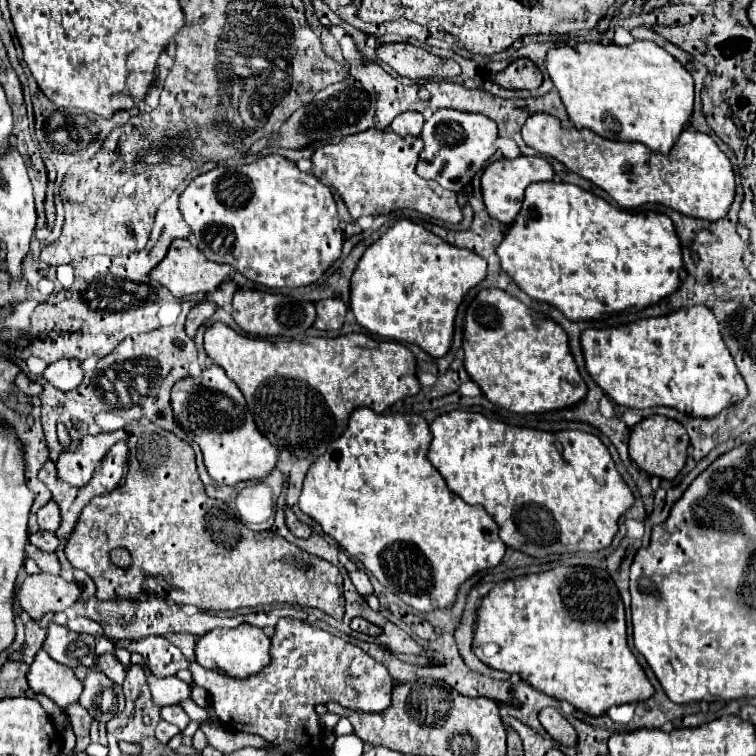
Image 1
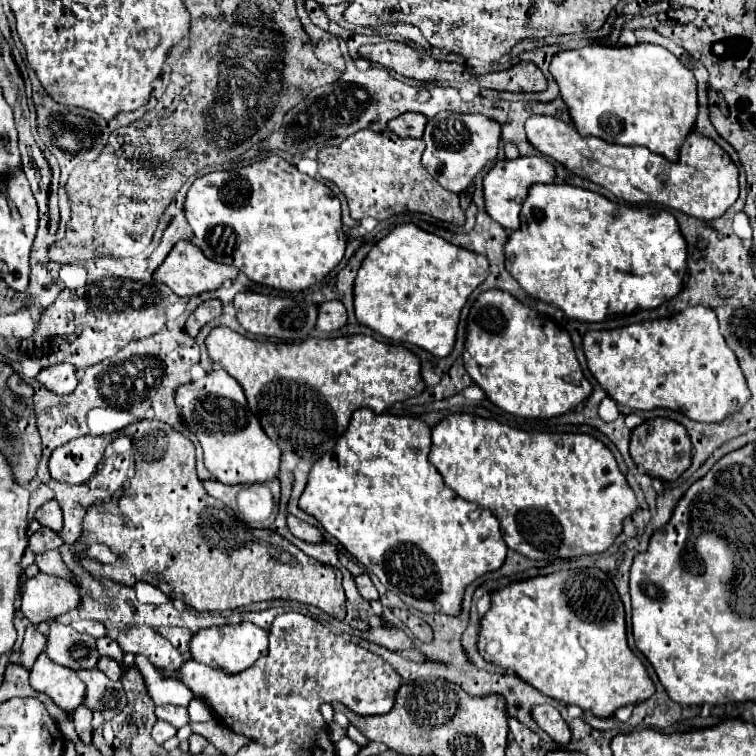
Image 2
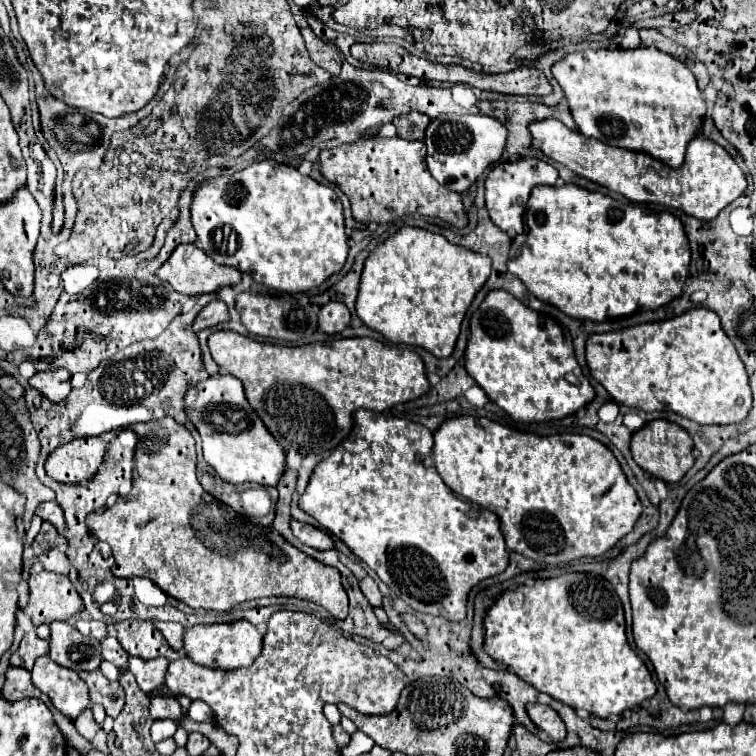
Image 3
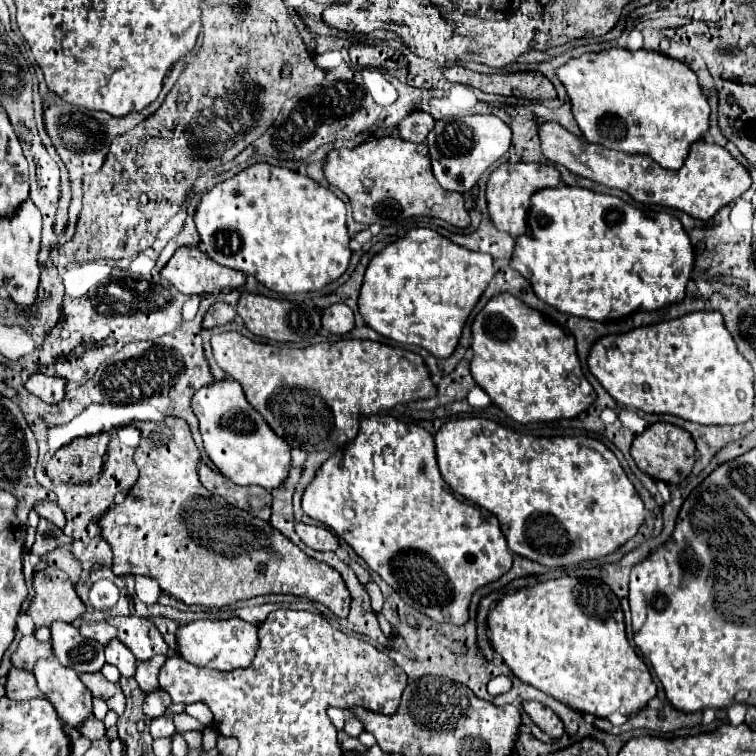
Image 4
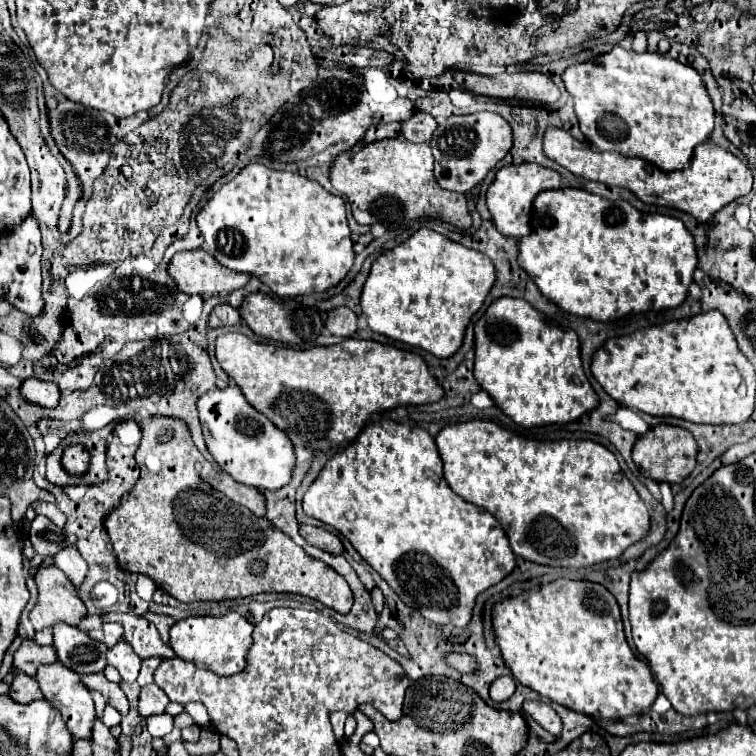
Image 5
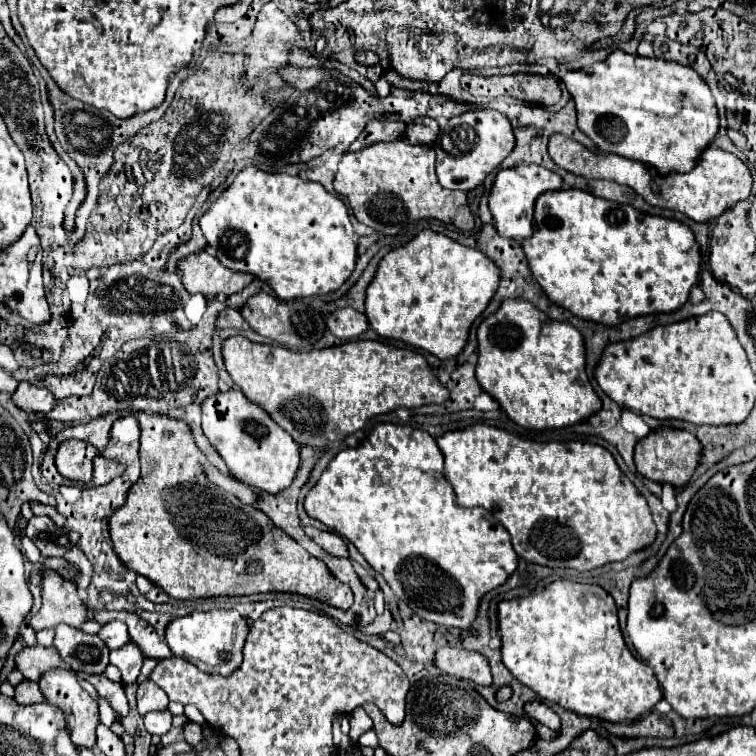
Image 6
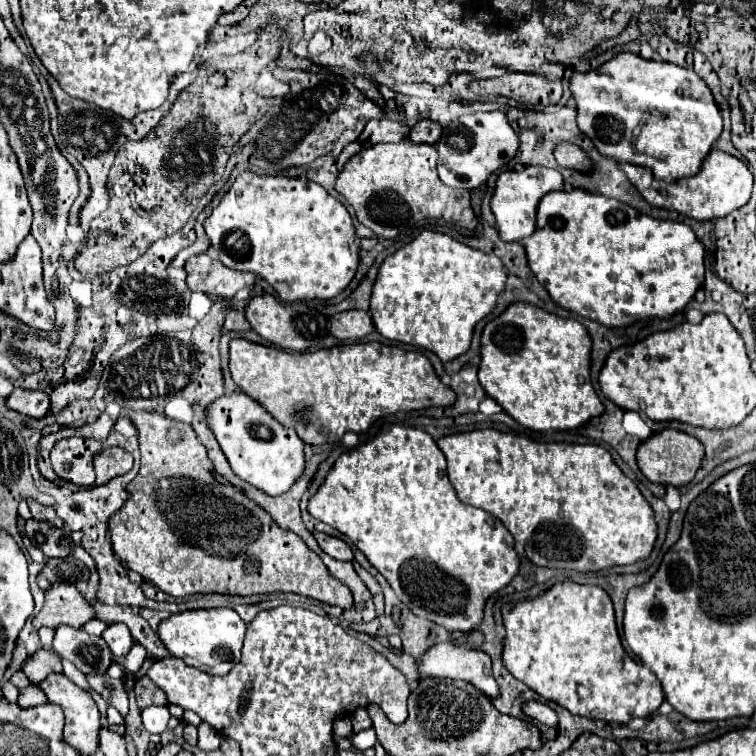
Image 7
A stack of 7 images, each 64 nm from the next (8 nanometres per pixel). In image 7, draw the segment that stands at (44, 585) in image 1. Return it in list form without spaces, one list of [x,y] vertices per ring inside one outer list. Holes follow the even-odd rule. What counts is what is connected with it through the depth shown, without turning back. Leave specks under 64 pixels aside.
[[[54,582],[50,590],[46,590],[44,608],[34,616],[34,628],[58,628],[62,624],[72,628],[82,628],[88,620],[94,618],[92,604],[76,590],[70,582]]]

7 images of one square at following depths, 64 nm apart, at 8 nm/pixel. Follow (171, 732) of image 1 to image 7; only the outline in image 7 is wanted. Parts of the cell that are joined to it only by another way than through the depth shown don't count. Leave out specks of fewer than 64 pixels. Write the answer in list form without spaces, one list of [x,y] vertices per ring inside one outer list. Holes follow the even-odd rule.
[[[148,706],[142,710],[142,720],[150,734],[162,734],[170,720],[170,712],[166,706]]]

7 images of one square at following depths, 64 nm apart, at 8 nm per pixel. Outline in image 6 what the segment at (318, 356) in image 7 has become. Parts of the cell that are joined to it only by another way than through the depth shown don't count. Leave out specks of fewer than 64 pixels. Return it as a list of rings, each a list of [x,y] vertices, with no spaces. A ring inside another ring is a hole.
[[[232,336],[224,340],[222,356],[228,374],[246,398],[260,404],[296,442],[314,448],[344,440],[348,434],[362,430],[374,416],[396,408],[442,404],[450,398],[448,388],[438,382],[422,354],[374,340],[352,340],[332,348],[294,352]]]

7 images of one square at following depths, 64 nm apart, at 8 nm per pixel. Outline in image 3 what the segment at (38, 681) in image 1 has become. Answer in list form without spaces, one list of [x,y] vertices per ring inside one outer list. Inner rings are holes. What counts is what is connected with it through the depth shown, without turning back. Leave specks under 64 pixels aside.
[[[50,656],[36,660],[32,668],[32,682],[50,698],[52,706],[72,722],[90,706],[88,686],[82,678],[78,678],[78,672],[52,662]]]

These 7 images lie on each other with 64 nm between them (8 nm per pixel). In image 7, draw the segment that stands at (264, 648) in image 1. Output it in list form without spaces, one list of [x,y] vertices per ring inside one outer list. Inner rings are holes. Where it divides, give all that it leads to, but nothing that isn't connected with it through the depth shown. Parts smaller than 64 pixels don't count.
[[[208,608],[208,610],[186,610],[170,614],[158,626],[158,638],[168,652],[194,668],[208,674],[228,674],[230,668],[240,660],[240,646],[246,634],[244,620],[232,608]]]

